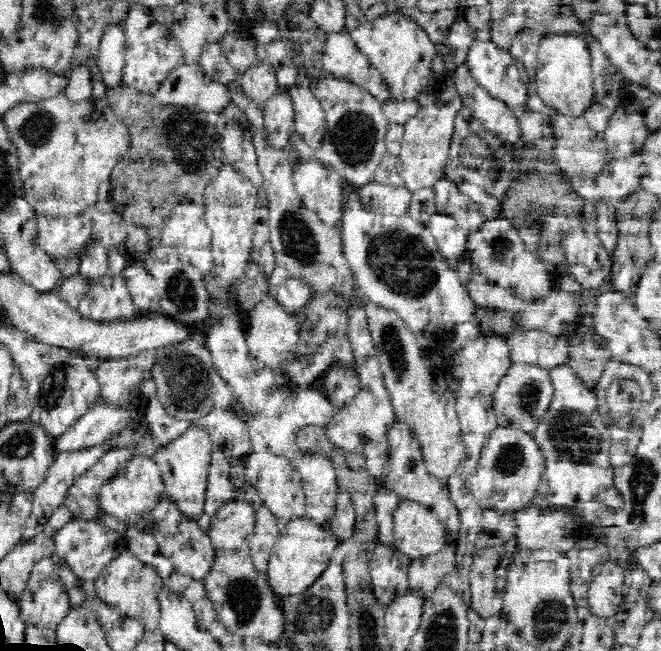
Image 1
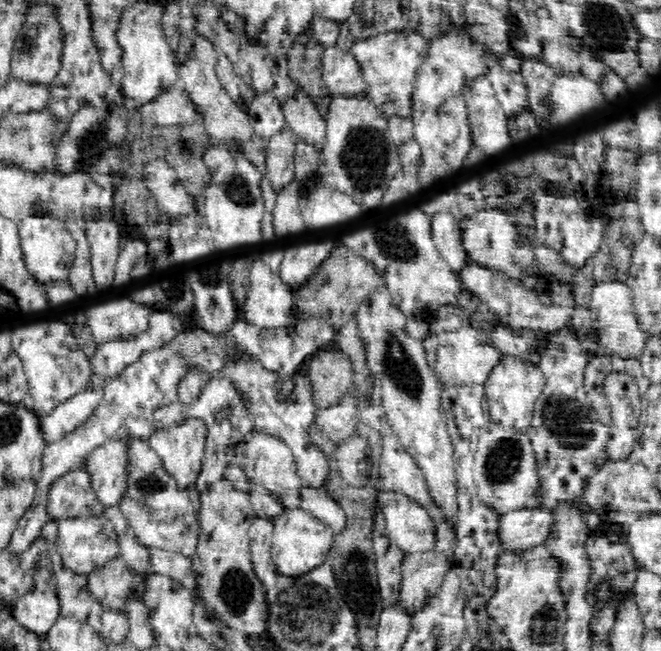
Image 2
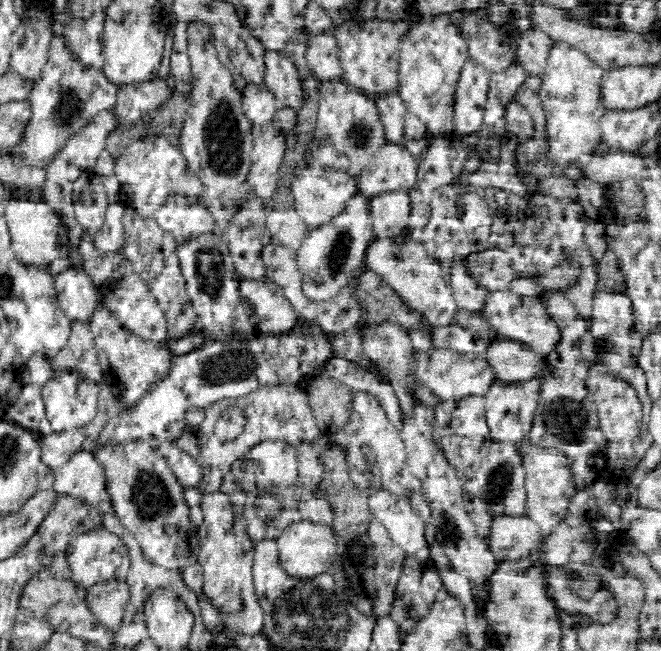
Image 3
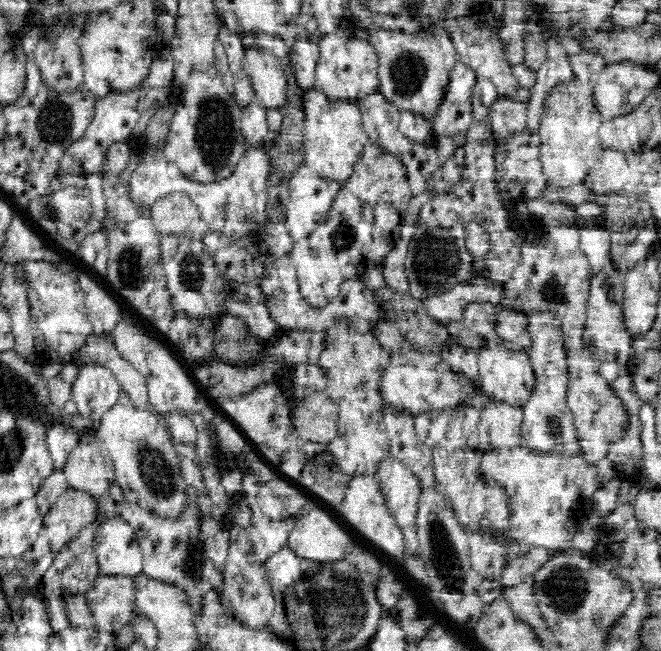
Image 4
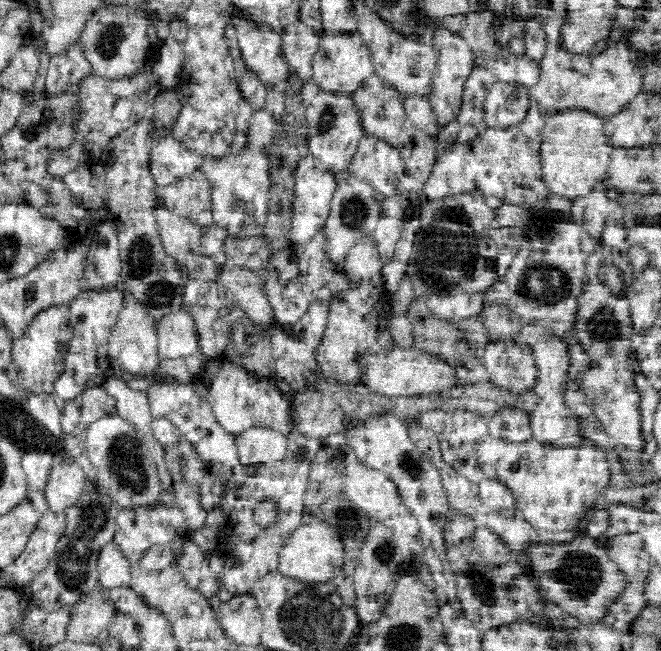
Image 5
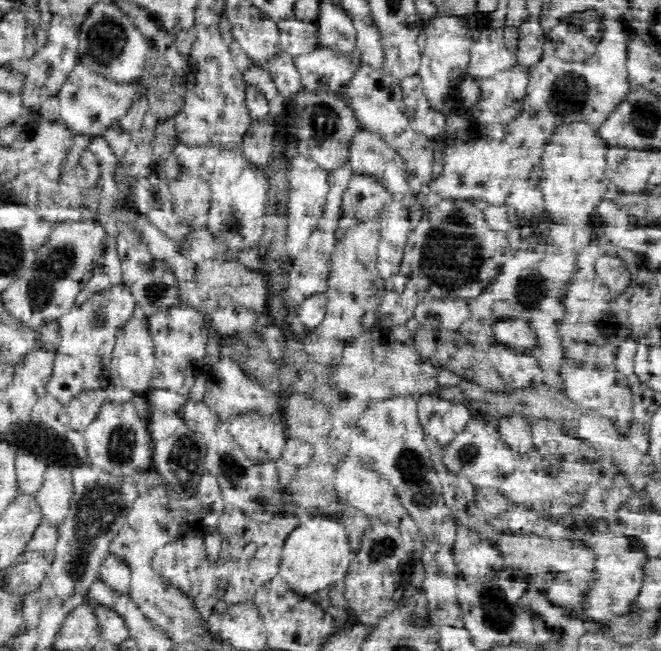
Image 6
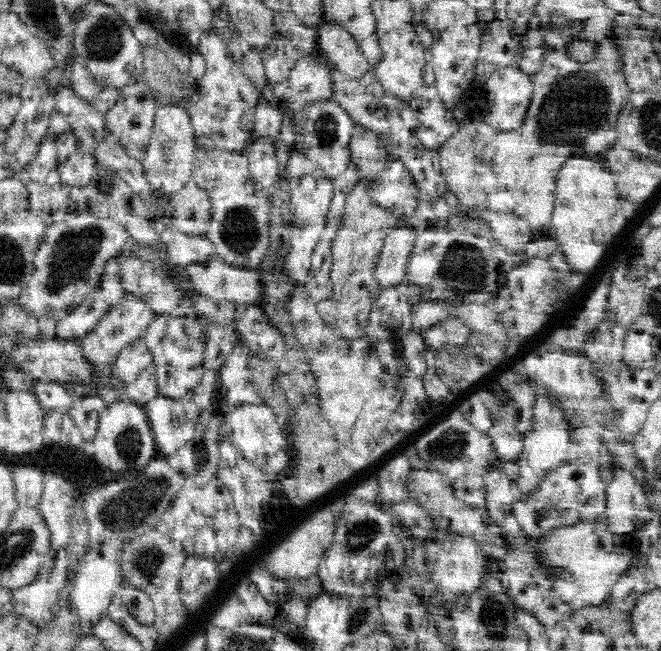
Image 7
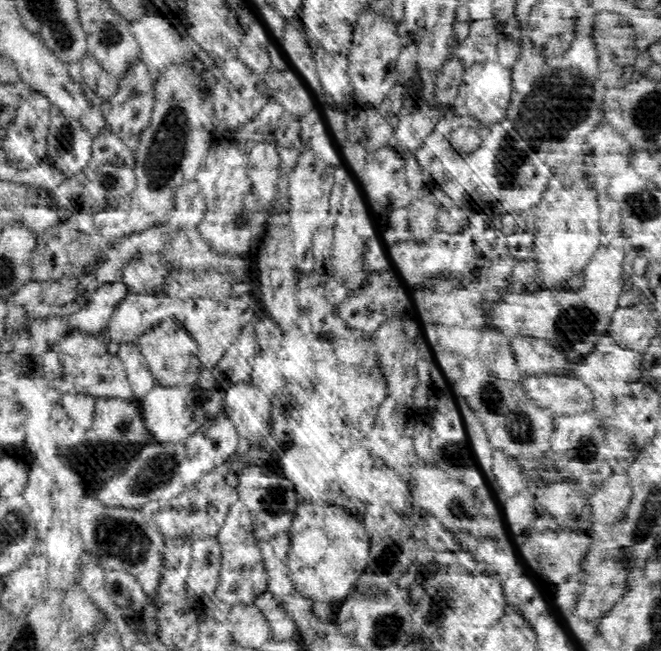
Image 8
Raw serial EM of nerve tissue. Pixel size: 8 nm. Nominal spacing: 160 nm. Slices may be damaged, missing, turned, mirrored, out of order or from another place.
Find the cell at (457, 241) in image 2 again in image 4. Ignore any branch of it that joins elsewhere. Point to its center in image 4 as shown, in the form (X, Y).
(481, 318)

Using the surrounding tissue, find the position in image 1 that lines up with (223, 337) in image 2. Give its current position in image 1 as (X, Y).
(230, 355)

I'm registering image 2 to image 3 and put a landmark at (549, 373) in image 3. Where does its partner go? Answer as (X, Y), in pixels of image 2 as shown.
(545, 364)

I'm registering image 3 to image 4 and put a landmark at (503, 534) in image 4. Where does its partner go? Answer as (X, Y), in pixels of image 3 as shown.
(515, 521)

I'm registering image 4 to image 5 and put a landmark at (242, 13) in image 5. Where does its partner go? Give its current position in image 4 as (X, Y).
(235, 21)

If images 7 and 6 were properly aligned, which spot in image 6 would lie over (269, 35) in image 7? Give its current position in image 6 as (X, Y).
(265, 31)

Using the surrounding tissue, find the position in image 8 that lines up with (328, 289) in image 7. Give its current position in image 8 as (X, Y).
(331, 274)

